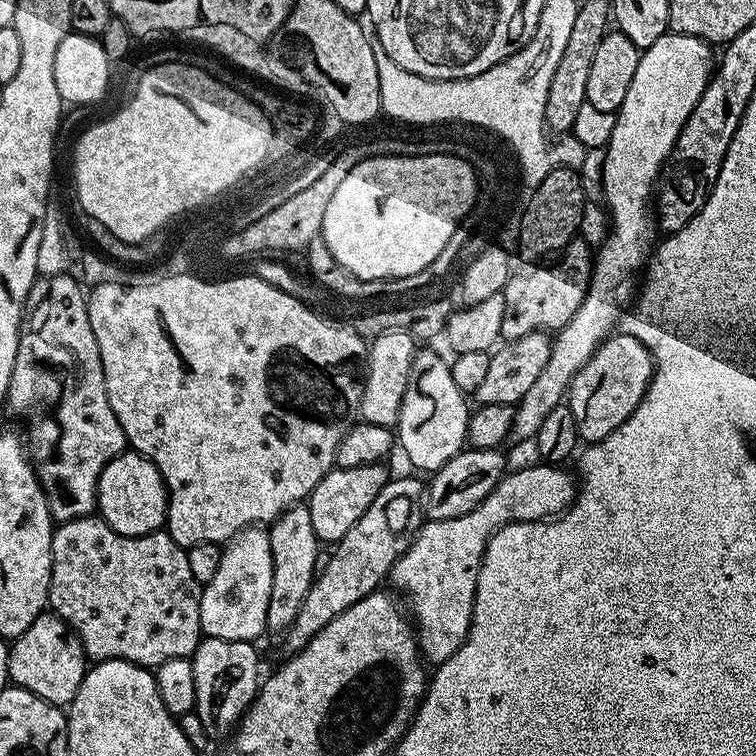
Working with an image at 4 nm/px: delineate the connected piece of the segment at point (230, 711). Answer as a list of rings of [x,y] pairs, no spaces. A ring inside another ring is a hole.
[[[204,636],[190,657],[194,670],[194,717],[212,740],[224,742],[239,726],[262,683],[260,656],[251,640],[227,640]]]

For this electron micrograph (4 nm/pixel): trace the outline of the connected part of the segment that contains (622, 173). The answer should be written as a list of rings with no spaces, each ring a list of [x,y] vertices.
[[[673,31],[658,38],[658,42],[654,42],[654,46],[650,46],[646,52],[646,59],[642,58],[638,62],[638,70],[634,70],[634,82],[630,82],[630,90],[626,90],[626,102],[622,102],[620,111],[615,113],[613,132],[604,148],[603,199],[608,200],[609,206],[612,207],[612,229],[609,230],[608,237],[601,242],[600,252],[598,248],[595,253],[592,280],[588,283],[588,293],[582,306],[578,306],[578,314],[574,314],[568,325],[555,333],[550,362],[546,362],[542,374],[538,374],[538,378],[534,381],[534,386],[530,386],[530,390],[526,390],[520,403],[515,405],[514,422],[510,433],[513,441],[515,439],[531,441],[542,426],[542,422],[548,417],[550,410],[565,403],[574,374],[578,374],[578,370],[586,366],[596,347],[607,336],[613,335],[622,315],[622,309],[633,303],[634,293],[638,288],[638,276],[635,276],[635,272],[639,273],[645,267],[650,245],[657,239],[658,224],[654,219],[653,208],[654,185],[659,181],[671,157],[678,142],[678,134],[682,134],[682,126],[686,126],[686,118],[690,118],[694,106],[698,106],[698,98],[702,98],[706,90],[714,71],[714,52],[705,40]]]

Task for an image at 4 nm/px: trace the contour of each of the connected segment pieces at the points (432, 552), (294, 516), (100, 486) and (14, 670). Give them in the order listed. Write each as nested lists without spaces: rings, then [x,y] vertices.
[[[537,462],[529,468],[520,468],[517,472],[505,471],[504,477],[486,494],[486,498],[470,514],[462,514],[462,518],[446,518],[445,520],[428,520],[421,523],[408,549],[394,562],[390,573],[390,584],[398,591],[404,592],[408,599],[407,611],[414,621],[415,631],[418,633],[418,643],[423,659],[429,665],[439,666],[446,662],[462,646],[468,637],[472,625],[472,611],[474,610],[474,594],[478,586],[478,570],[484,557],[484,548],[488,539],[498,529],[507,524],[515,524],[517,520],[546,520],[555,518],[562,512],[567,512],[576,499],[577,481],[563,467],[553,466],[547,462]]]
[[[304,502],[287,508],[277,520],[272,521],[267,533],[274,562],[274,578],[270,582],[270,606],[266,610],[267,631],[284,634],[294,618],[298,618],[298,610],[316,578],[322,542],[314,534],[314,522],[310,522],[310,510]]]
[[[125,450],[102,470],[96,483],[96,508],[101,520],[105,520],[115,532],[123,536],[149,536],[165,527],[168,518],[168,489],[164,487],[162,474],[155,466],[135,450]]]
[[[45,614],[30,622],[30,630],[11,641],[8,650],[8,679],[17,688],[30,690],[51,704],[67,706],[78,694],[86,671],[86,657],[72,627],[55,614]]]

